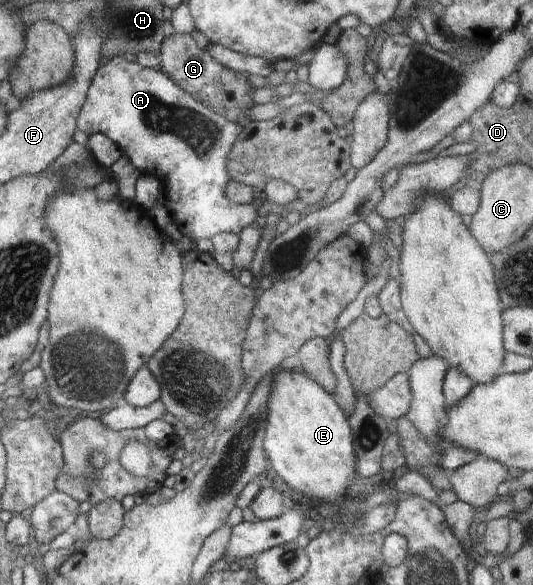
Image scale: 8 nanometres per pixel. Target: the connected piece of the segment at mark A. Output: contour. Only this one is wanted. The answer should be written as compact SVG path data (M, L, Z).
M121 56L104 60L93 77L85 104L77 117L76 129L86 134L101 133L111 139L120 153L132 164L135 170L153 175L161 184L169 209L179 232L194 242L201 238L211 239L221 232L241 233L253 222L261 222L263 210L258 205L239 204L227 199L225 190L231 177L227 167L227 155L233 147L243 125L233 123L211 111L201 102L178 87L161 70L148 69L138 62L129 62Z

